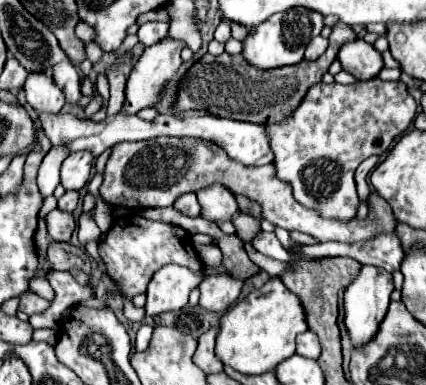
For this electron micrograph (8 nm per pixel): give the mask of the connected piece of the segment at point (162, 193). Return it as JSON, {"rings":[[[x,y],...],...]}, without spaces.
{"rings":[[[152,138],[142,142],[116,144],[106,164],[100,196],[106,204],[114,208],[156,208],[172,206],[178,196],[186,192],[198,192],[214,184],[222,184],[224,188],[232,190],[232,194],[242,194],[258,202],[262,208],[262,218],[272,222],[274,226],[300,230],[314,236],[318,242],[360,242],[380,232],[394,232],[396,226],[392,208],[376,192],[370,194],[370,214],[366,220],[354,218],[350,222],[338,222],[320,218],[320,214],[300,206],[292,198],[292,188],[276,178],[274,164],[242,166],[240,162],[228,158],[228,154],[220,146],[198,138]]]}

